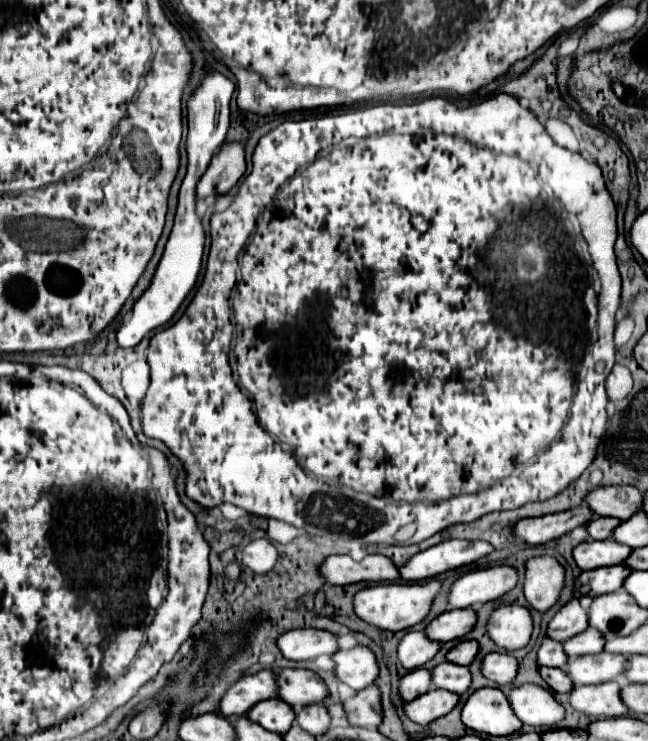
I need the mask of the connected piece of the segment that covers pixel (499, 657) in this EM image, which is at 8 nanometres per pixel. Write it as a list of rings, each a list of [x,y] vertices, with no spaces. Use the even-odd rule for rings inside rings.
[[[492,652],[482,658],[482,674],[498,684],[510,684],[516,678],[518,670],[518,660],[510,654],[502,652]]]

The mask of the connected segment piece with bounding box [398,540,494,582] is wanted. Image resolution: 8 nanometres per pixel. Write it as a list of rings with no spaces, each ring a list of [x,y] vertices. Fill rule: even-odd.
[[[446,540],[440,542],[424,552],[418,552],[412,556],[404,566],[398,568],[400,576],[410,582],[434,578],[442,572],[466,566],[476,562],[478,558],[490,554],[494,548],[480,540],[480,542],[468,542],[468,540]]]

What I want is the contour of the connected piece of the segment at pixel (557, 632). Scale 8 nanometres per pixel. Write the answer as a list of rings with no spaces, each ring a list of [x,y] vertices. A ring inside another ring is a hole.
[[[572,598],[552,616],[552,620],[548,622],[546,636],[552,640],[558,640],[558,642],[564,642],[564,640],[584,632],[586,628],[588,628],[588,614],[580,606],[580,602],[576,598]]]

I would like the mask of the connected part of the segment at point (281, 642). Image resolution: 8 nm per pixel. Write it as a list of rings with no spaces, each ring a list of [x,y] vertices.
[[[296,628],[284,632],[276,640],[280,652],[288,660],[312,660],[320,654],[336,652],[336,636],[316,628]]]

